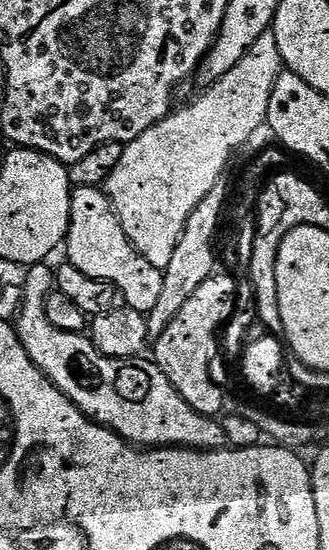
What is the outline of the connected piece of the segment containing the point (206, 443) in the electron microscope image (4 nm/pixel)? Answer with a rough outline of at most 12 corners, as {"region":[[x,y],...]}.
{"region":[[27,275],[17,334],[73,405],[140,449],[213,451],[150,358],[105,356],[47,320],[57,275]]}

